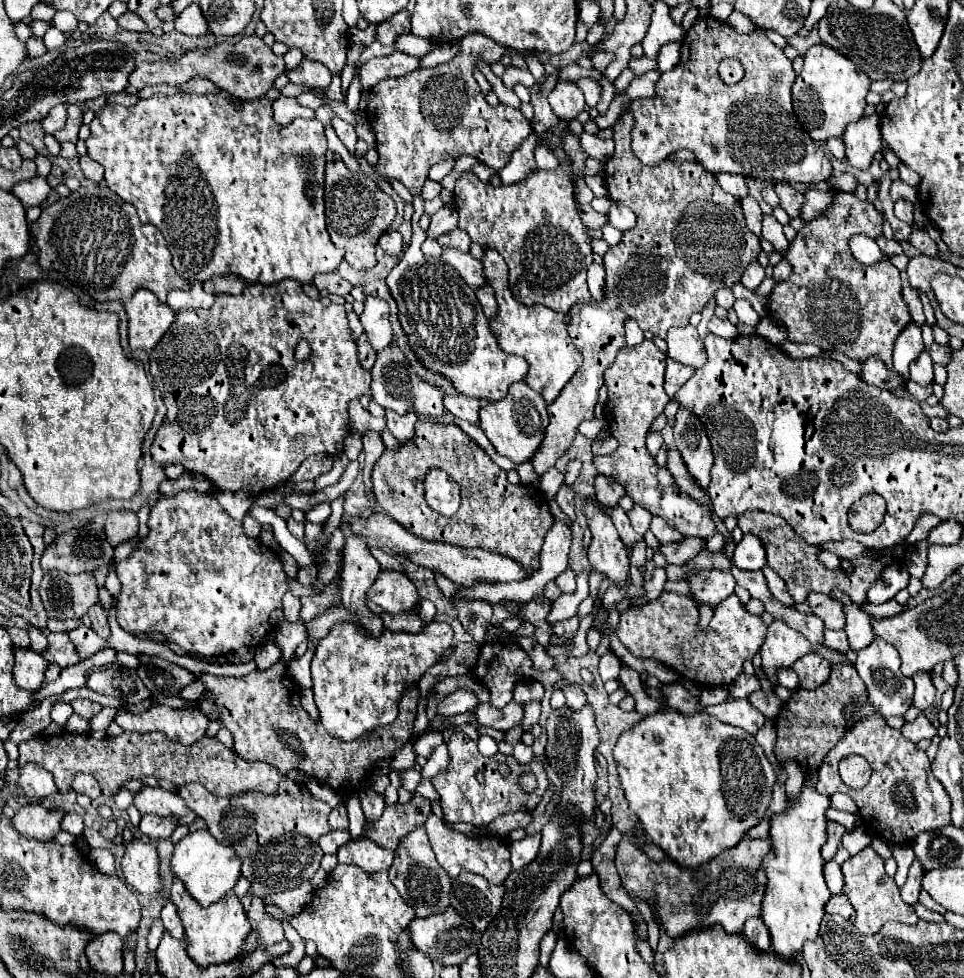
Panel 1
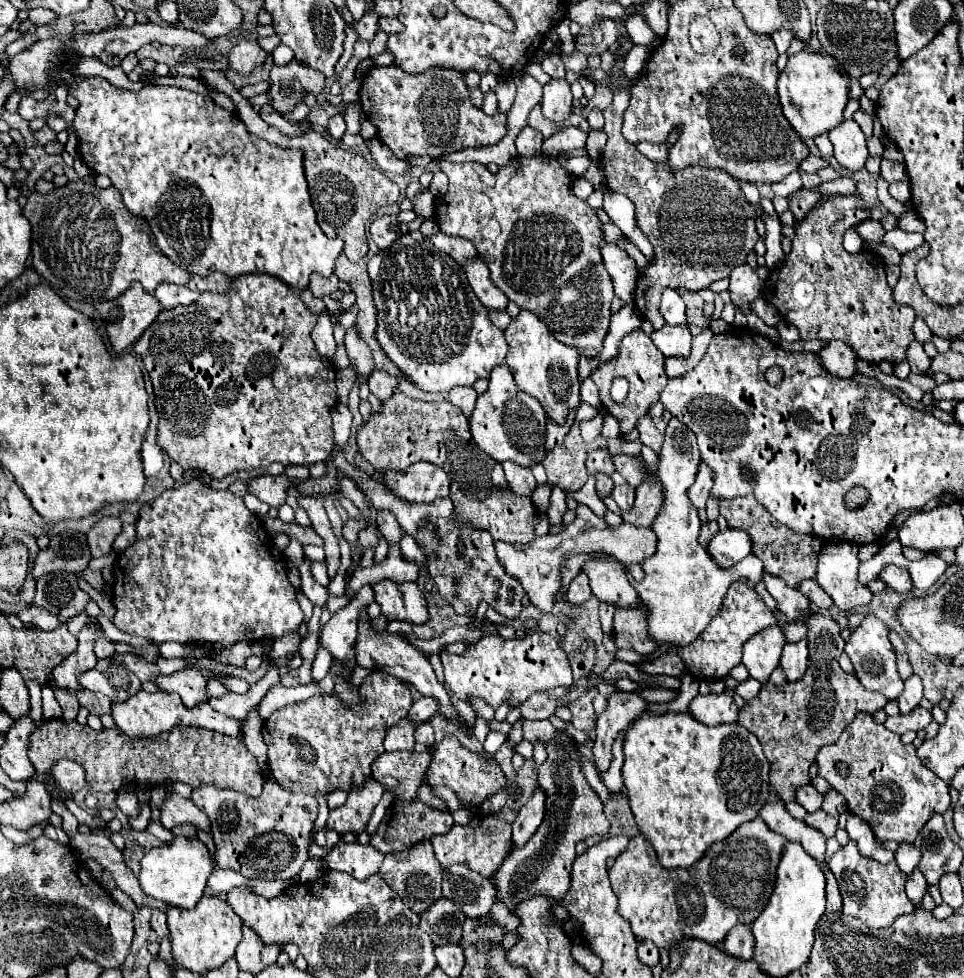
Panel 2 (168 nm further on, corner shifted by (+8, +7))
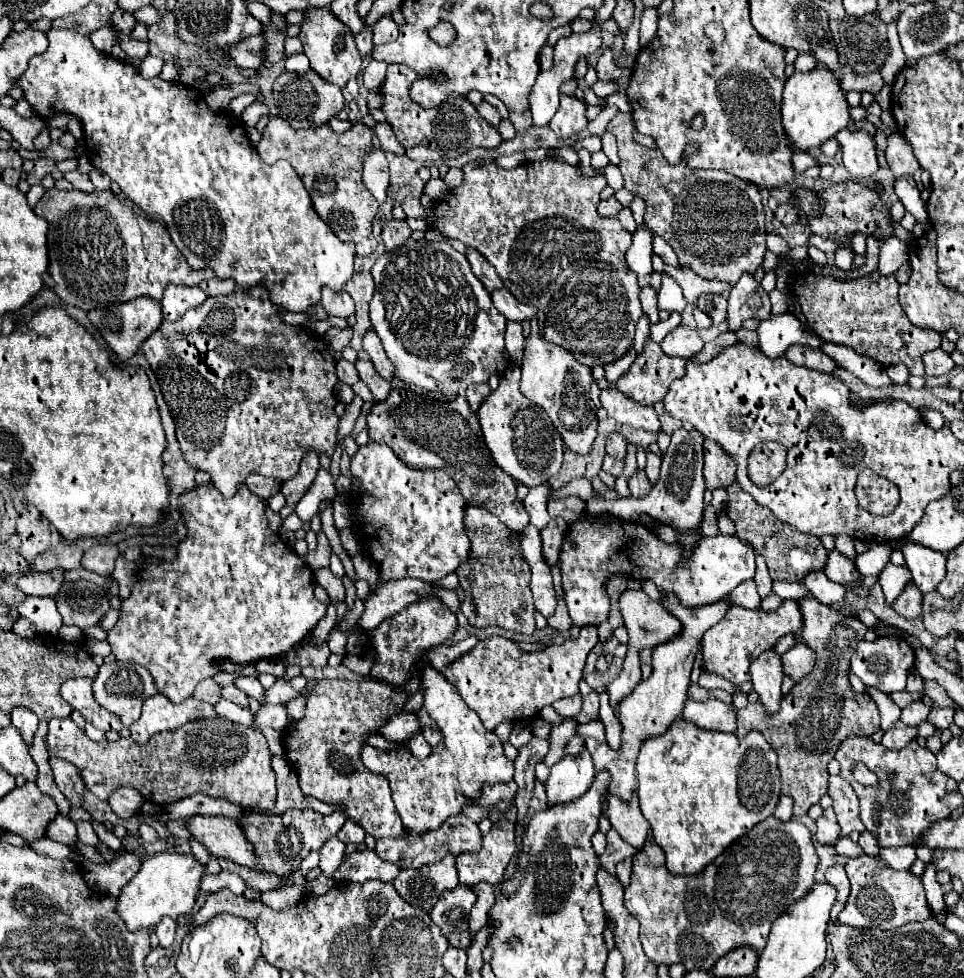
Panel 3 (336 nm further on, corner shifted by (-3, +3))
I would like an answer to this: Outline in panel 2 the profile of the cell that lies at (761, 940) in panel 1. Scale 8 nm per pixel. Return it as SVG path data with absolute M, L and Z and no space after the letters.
M736 924L730 932L728 938L724 940L722 948L742 960L750 960L754 956L754 938L752 938L752 930L746 924Z

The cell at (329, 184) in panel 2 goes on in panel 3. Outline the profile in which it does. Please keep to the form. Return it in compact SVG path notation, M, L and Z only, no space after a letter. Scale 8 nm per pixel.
M271 116L269 124L263 128L263 140L257 144L257 152L263 162L271 164L279 158L291 162L311 196L315 212L329 224L339 240L351 240L357 246L359 256L369 256L375 252L375 238L371 234L371 224L377 214L377 200L363 184L363 158L373 150L371 128L357 122L349 132L337 134L329 124L315 130L291 130L287 122L279 116Z

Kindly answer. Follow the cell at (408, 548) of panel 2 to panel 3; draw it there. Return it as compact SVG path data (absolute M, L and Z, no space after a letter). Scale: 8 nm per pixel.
M369 440L365 446L351 456L351 476L359 480L363 494L355 498L355 520L353 530L365 544L367 554L377 562L379 582L395 580L395 578L421 578L427 582L437 582L447 574L455 572L459 564L469 560L471 542L467 538L467 530L463 526L463 516L467 510L467 502L461 496L455 480L445 474L445 470L415 470L405 466L389 446L377 444Z

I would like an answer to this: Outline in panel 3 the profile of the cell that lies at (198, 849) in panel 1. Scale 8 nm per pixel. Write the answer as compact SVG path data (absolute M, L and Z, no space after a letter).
M155 854L149 860L145 860L141 870L121 888L121 892L117 896L115 912L119 914L119 918L125 922L127 930L131 930L131 932L137 932L141 928L153 928L155 924L161 922L163 916L169 916L173 920L177 920L179 916L187 916L193 910L193 906L195 906L195 898L199 894L199 880L201 880L203 874L205 874L205 868L193 856Z

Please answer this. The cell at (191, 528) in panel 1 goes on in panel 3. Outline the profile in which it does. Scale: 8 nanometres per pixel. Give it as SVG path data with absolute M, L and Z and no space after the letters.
M211 482L209 484L203 484L203 486L197 486L193 492L187 492L181 496L181 514L183 514L183 520L187 522L187 538L185 542L181 542L177 546L179 550L179 556L177 556L177 562L169 564L169 562L161 562L157 566L151 566L147 570L143 570L139 574L139 580L135 582L133 590L131 590L131 596L127 600L121 602L121 620L115 624L113 630L109 630L109 636L107 636L107 642L111 644L113 648L113 654L117 656L117 660L121 662L133 662L133 664L141 664L145 666L153 680L155 680L155 686L159 690L159 694L167 696L171 702L183 702L185 698L189 698L195 690L195 686L206 678L213 678L218 674L218 662L233 662L233 664L239 664L239 666L247 666L247 664L255 664L263 658L279 658L283 656L285 652L289 652L293 646L297 646L299 642L305 642L305 638L315 630L317 622L327 614L327 604L321 604L315 596L313 596L313 572L311 568L307 568L307 564L289 548L279 540L279 536L275 532L271 532L269 524L267 524L267 518L265 518L265 500L255 496L245 484L239 484L237 492L229 498L225 498Z

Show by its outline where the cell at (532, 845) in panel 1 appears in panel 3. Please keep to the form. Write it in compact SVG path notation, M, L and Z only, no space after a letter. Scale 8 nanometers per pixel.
M583 748L577 758L565 756L561 758L549 774L545 782L549 806L561 802L573 802L575 798L583 796L595 780L595 768L589 756L589 750Z

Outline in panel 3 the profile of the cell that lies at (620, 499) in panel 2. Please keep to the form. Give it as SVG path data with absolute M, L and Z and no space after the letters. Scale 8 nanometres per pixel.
M637 470L633 476L629 476L629 490L633 498L643 498L651 490L651 482L645 470Z

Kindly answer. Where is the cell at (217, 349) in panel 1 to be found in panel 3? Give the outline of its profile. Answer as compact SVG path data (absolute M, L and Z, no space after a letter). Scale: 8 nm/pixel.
M235 290L227 296L213 296L207 298L201 306L197 306L195 310L187 310L187 314L183 314L183 318L179 322L161 322L161 326L141 344L141 350L149 362L149 366L161 376L161 392L165 402L171 406L171 414L175 414L175 424L177 424L177 438L183 450L185 460L195 466L197 470L205 470L211 474L211 480L215 482L215 486L219 486L219 490L227 496L235 494L237 484L245 482L245 478L251 472L263 474L263 476L271 476L271 478L279 478L279 480L287 480L293 478L297 474L299 462L305 454L305 450L315 448L319 454L333 454L335 448L335 440L337 440L337 424L339 418L335 414L335 394L333 394L333 386L337 384L337 374L335 374L335 358L327 352L327 346L321 338L311 338L307 332L303 332L297 326L287 326L285 322L281 322L279 318L279 310L277 306L271 306L271 300L267 298L267 290L249 290L249 292L241 292Z

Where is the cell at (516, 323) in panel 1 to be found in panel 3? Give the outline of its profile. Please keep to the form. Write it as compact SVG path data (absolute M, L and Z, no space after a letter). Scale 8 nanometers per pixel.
M537 320L531 322L531 336L525 342L525 354L521 362L521 392L547 412L565 446L581 456L591 452L591 444L597 436L597 408L589 398L591 380L593 376L587 366L579 364L571 352L541 338Z

